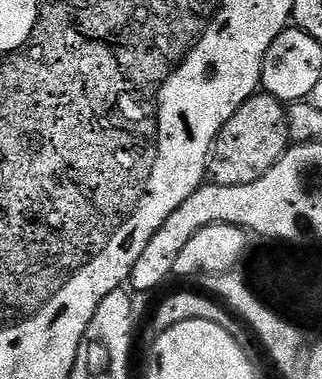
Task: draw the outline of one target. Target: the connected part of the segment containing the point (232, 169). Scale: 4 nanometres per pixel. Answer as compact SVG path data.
M257 91L252 94L234 115L218 131L212 141L212 150L208 152L207 180L213 185L222 187L242 187L246 183L254 183L278 163L278 159L288 150L288 120L285 106L277 97L266 92Z

